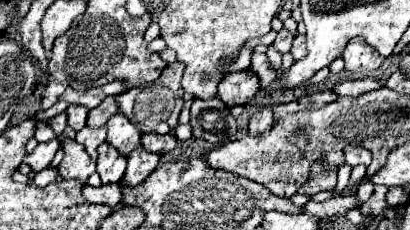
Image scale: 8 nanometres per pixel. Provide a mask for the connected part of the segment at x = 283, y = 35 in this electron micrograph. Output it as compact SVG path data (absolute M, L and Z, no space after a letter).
M281 30L281 32L277 34L275 42L273 42L273 48L279 50L279 52L289 52L293 38L295 38L295 34L291 34L291 32L287 32L287 30Z

